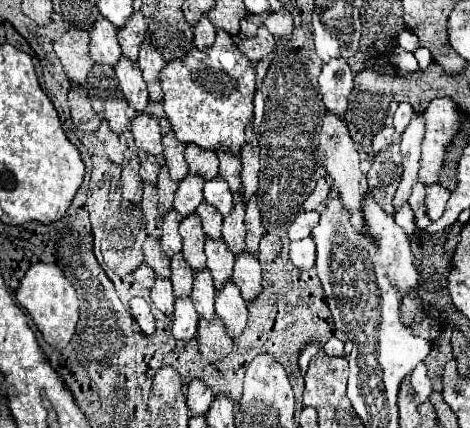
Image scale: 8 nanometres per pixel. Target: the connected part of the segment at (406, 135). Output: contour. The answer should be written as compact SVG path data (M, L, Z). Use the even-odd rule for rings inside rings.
M415 115L409 123L409 127L403 131L401 135L401 153L403 153L403 177L399 183L399 189L393 197L393 207L395 213L403 207L403 203L409 201L411 197L411 189L417 183L417 173L419 173L419 155L421 155L421 139L423 139L423 117Z

